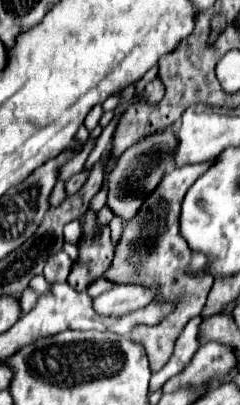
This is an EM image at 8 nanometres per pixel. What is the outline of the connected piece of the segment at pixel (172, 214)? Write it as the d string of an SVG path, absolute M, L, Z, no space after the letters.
M189 164L187 168L175 168L161 178L159 186L145 196L141 210L127 222L119 242L115 244L113 262L109 270L103 274L103 278L107 278L111 284L143 284L145 288L155 286L157 292L153 302L175 302L175 310L169 316L165 316L159 324L137 324L129 334L133 342L145 348L151 372L159 372L169 362L177 336L181 334L189 318L201 312L207 294L213 286L211 274L191 274L187 270L191 262L191 250L187 248L183 236L179 236L179 204L183 202L183 192L187 192L187 184L191 184L191 180L199 176L199 172L203 172L203 164Z

